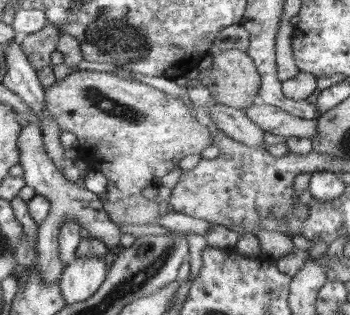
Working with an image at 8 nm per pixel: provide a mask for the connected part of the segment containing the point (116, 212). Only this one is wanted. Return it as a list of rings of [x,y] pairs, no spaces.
[[[77,70],[65,76],[63,80],[56,81],[51,85],[48,85],[47,88],[44,88],[45,96],[45,105],[46,112],[60,125],[61,133],[70,132],[75,134],[77,137],[77,147],[79,148],[79,156],[90,164],[90,167],[100,173],[103,173],[103,176],[107,179],[107,191],[103,195],[99,195],[99,200],[101,200],[103,205],[103,210],[107,213],[107,216],[115,224],[135,224],[135,225],[150,225],[155,224],[155,218],[159,218],[159,205],[157,202],[152,202],[149,199],[143,197],[142,192],[143,188],[154,187],[157,188],[160,186],[161,178],[165,177],[167,174],[175,171],[177,166],[179,166],[180,161],[188,155],[199,155],[203,150],[207,149],[213,144],[212,134],[209,133],[209,128],[202,122],[201,116],[191,113],[187,108],[187,105],[173,94],[168,94],[149,86],[148,84],[143,84],[139,80],[133,80],[128,78],[123,78],[118,76],[115,71],[113,72],[98,72],[96,70]]]

